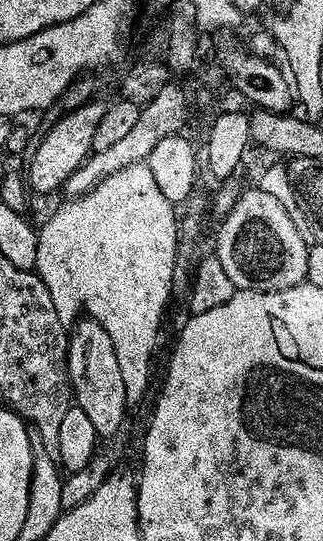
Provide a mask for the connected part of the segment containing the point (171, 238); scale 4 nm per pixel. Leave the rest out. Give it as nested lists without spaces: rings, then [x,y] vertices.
[[[147,163],[134,164],[106,178],[85,196],[67,201],[39,229],[40,245],[35,271],[54,298],[60,320],[65,326],[77,323],[80,311],[104,327],[114,338],[114,350],[126,378],[129,405],[136,406],[144,400],[152,382],[152,355],[160,340],[160,323],[168,308],[168,299],[174,296],[176,248],[180,244],[180,225],[177,209],[158,190],[154,174]]]

